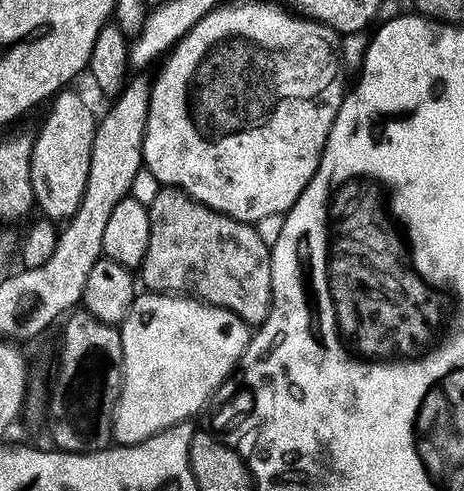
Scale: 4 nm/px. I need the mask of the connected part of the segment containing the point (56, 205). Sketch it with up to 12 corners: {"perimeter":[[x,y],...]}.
{"perimeter":[[73,88],[53,95],[29,165],[44,217],[83,200],[98,119]]}

